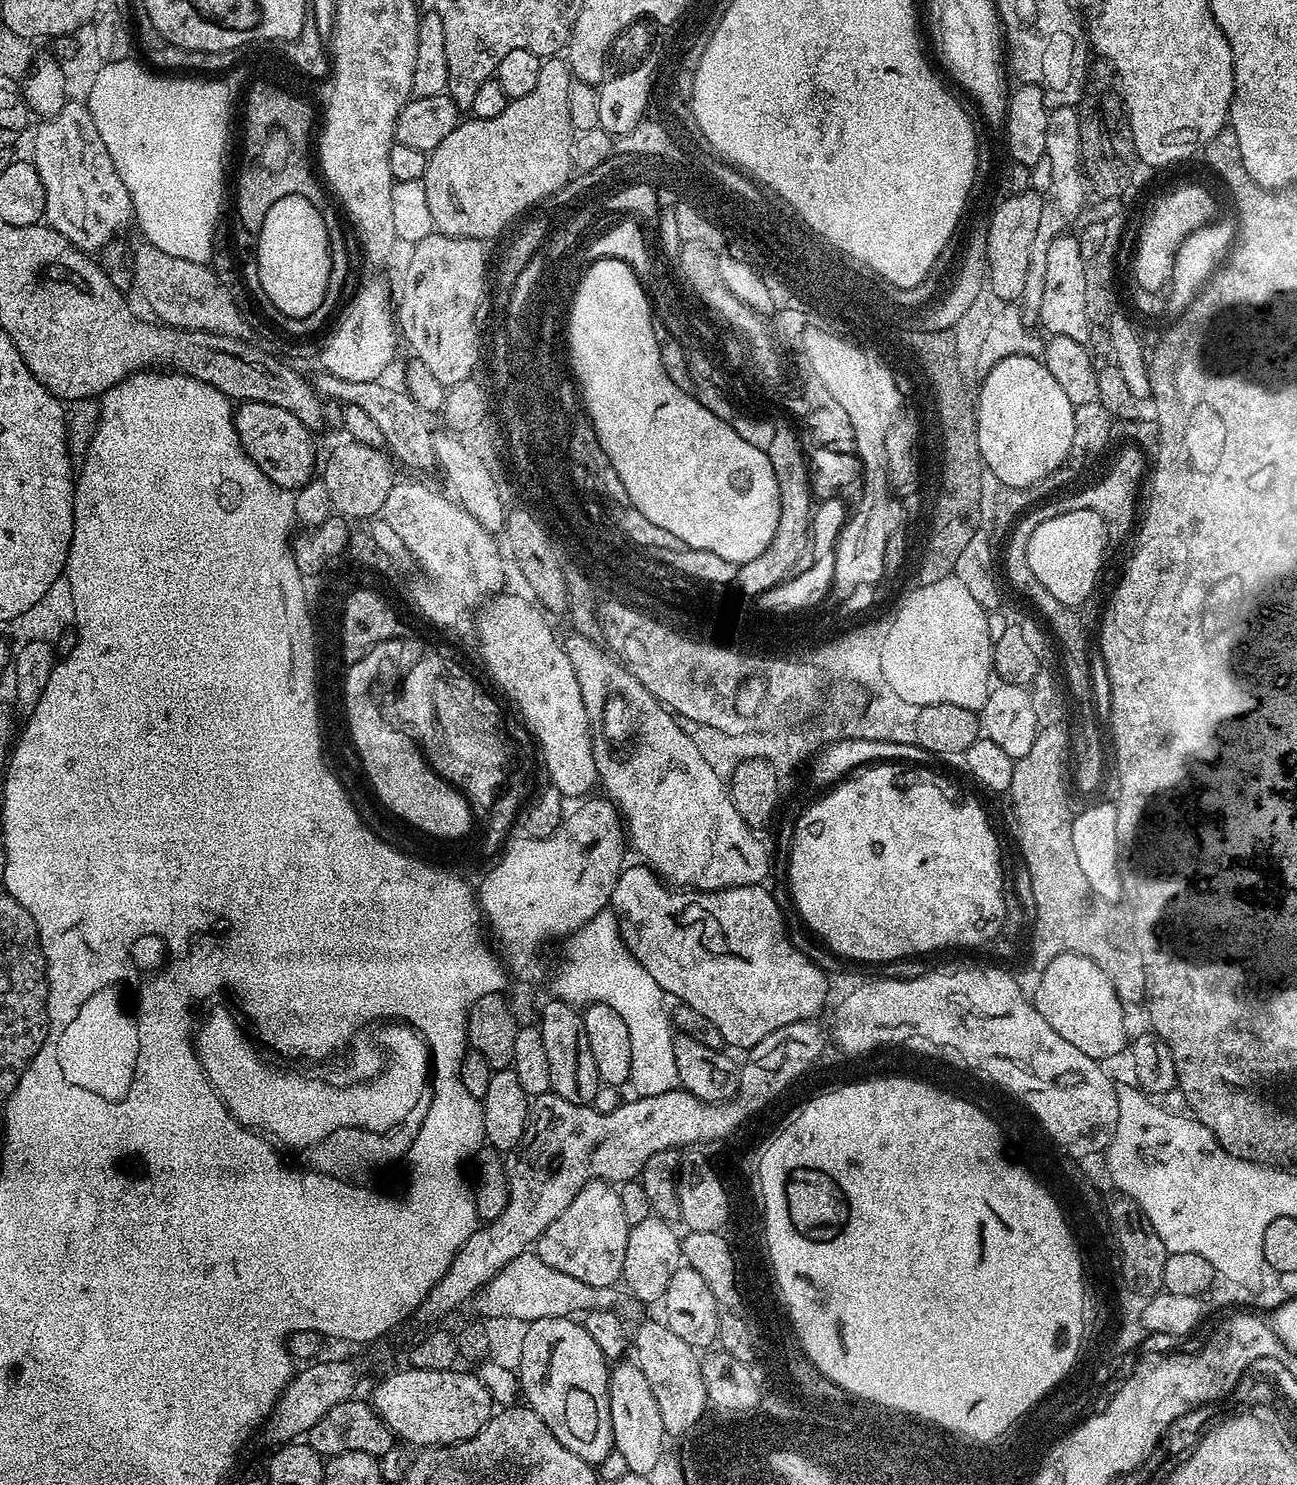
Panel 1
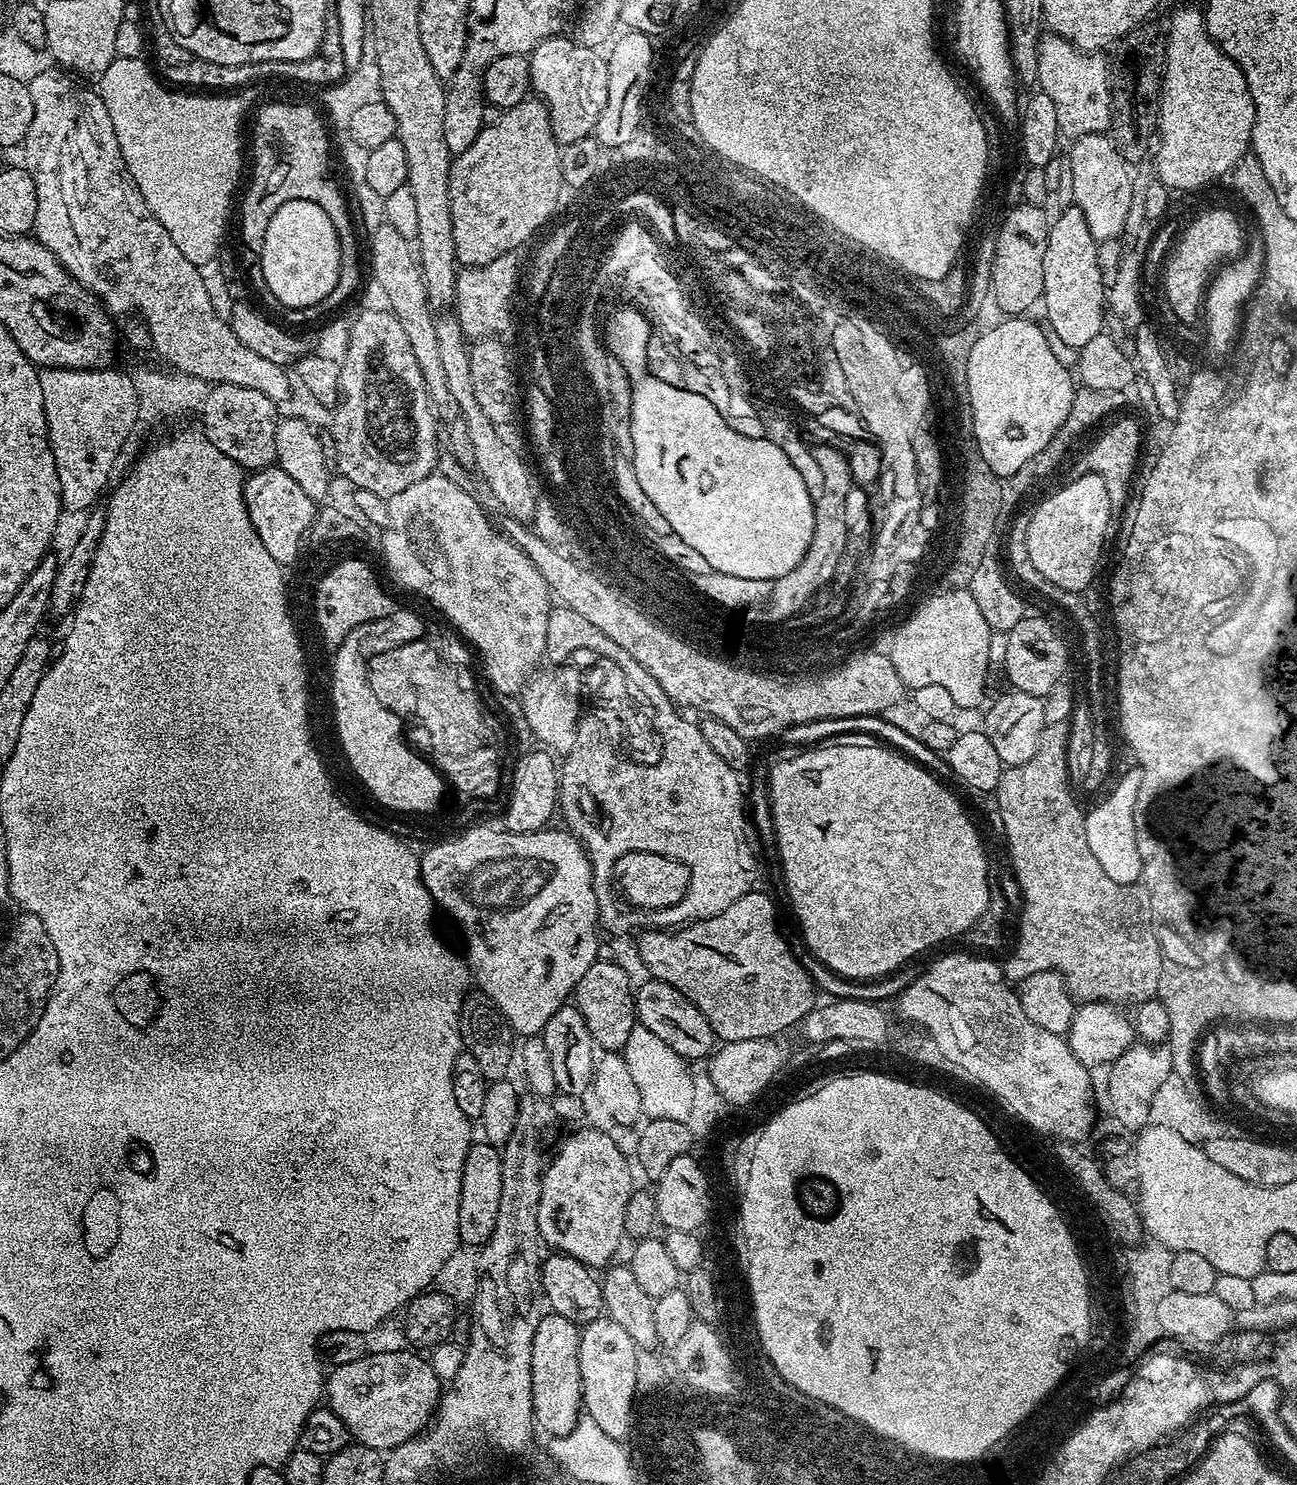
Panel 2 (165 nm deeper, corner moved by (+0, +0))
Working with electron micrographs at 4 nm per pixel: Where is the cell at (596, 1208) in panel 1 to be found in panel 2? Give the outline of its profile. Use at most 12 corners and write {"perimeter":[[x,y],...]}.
{"perimeter":[[580,1128],[542,1172],[540,1239],[600,1270],[625,1243],[622,1149]]}

